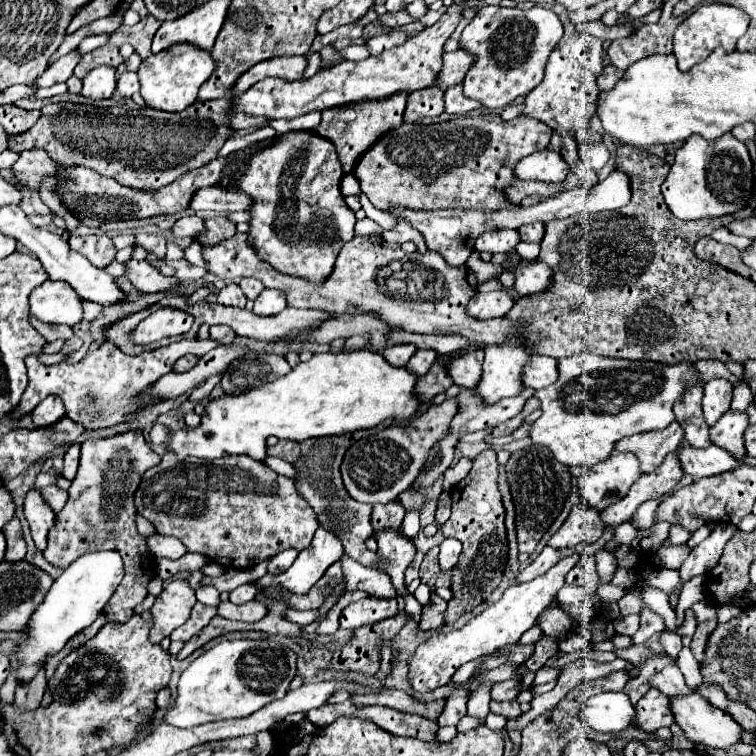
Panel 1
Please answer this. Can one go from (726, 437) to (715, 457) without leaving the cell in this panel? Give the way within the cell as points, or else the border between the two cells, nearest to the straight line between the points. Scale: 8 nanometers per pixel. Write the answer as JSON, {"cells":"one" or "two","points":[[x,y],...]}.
{"cells":"two","points":[[711,445],[722,447],[724,450],[730,452],[730,454],[733,454],[733,457],[736,457],[737,459],[739,459],[739,461],[742,462]]}

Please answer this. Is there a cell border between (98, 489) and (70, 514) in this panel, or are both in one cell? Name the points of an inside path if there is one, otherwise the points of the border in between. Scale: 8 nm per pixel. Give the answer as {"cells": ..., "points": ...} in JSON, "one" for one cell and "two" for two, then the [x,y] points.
{"cells":"one","points":[[83,500]]}

